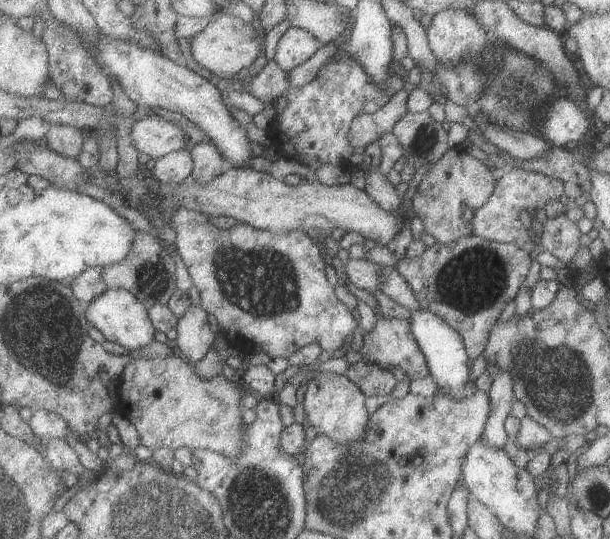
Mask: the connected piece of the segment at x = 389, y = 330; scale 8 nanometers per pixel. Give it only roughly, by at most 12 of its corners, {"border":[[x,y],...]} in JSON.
{"border":[[384,316],[359,349],[412,382],[432,375],[412,321]]}

